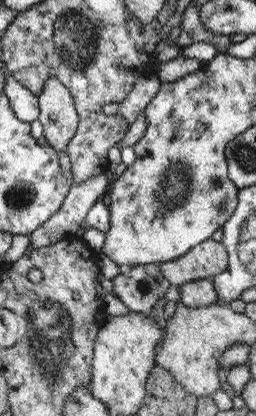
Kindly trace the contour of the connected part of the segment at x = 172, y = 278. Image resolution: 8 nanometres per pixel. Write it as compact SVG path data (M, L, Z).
M203 241L201 245L193 247L189 253L183 257L177 257L173 261L157 265L163 273L163 277L171 285L185 285L191 281L203 281L203 279L213 279L221 273L227 271L229 265L229 255L227 249L221 241Z

